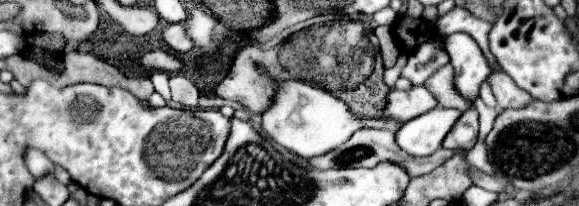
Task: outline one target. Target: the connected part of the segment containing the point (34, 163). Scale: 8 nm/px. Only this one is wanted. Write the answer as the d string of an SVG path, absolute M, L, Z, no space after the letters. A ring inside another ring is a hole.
M26 150L26 162L28 162L28 170L32 172L32 176L36 180L44 178L44 176L54 176L60 184L68 184L70 182L70 176L62 170L62 166L56 166L52 164L42 152L38 150Z

